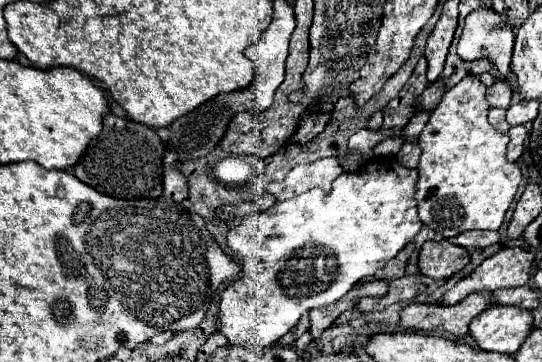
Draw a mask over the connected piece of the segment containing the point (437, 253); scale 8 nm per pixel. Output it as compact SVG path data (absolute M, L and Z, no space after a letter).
M428 240L420 248L418 268L420 268L420 274L424 276L430 276L434 280L446 280L454 272L462 270L468 264L468 260L470 256L466 248L450 244L446 240L440 240L440 242Z

